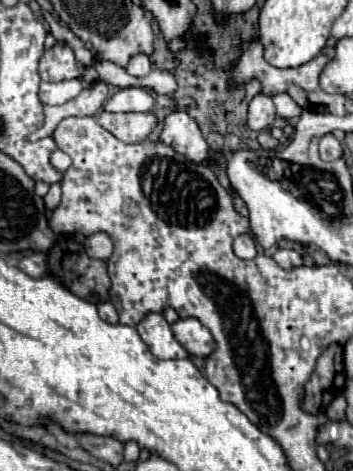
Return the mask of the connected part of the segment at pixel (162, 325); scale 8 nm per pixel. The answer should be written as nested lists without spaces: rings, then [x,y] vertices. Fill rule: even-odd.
[[[147,314],[139,324],[137,324],[139,336],[143,342],[147,342],[149,350],[157,358],[175,358],[175,336],[171,332],[169,322],[163,318],[163,314]]]

